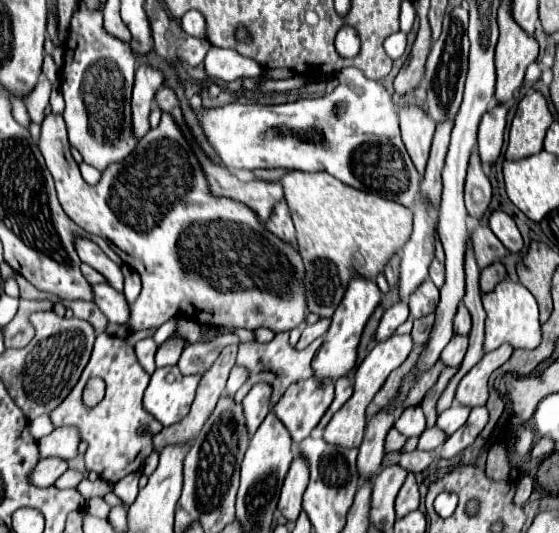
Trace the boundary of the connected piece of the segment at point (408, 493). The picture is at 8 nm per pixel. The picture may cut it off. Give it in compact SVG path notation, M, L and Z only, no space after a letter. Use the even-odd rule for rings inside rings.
M409 473L399 495L397 495L395 500L395 513L396 517L405 517L407 513L415 511L419 507L419 487L417 487L417 481L415 481L415 475Z

